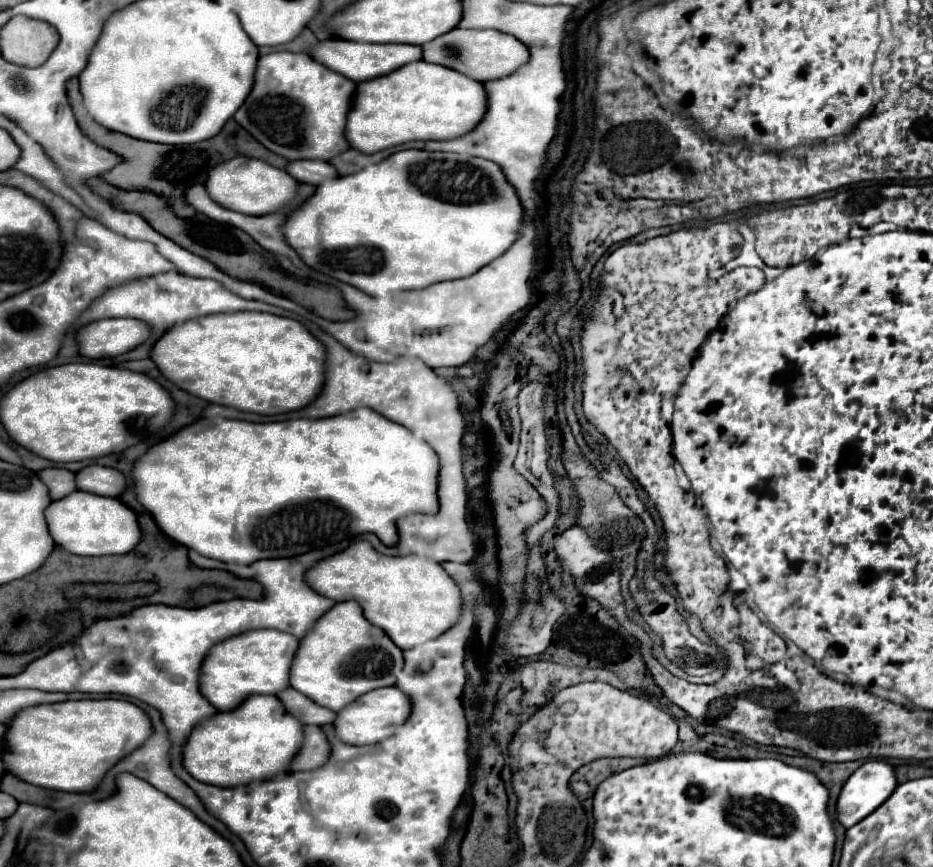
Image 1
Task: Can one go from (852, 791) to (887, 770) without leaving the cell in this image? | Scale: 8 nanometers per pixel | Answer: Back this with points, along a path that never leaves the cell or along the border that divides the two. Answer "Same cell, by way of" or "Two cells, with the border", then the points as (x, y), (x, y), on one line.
Same cell, by way of (871, 791)

